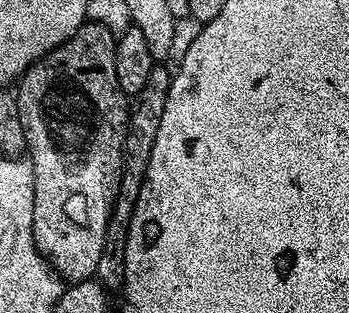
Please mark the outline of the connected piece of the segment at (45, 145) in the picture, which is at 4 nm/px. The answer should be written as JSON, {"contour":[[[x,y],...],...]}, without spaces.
{"contour":[[[93,23],[84,24],[63,45],[56,47],[50,53],[46,53],[39,61],[35,61],[33,65],[27,67],[26,72],[16,82],[20,123],[24,123],[26,153],[28,154],[30,169],[34,173],[34,210],[32,211],[34,241],[38,244],[39,253],[50,264],[50,268],[66,283],[88,281],[97,274],[98,264],[100,263],[100,251],[104,251],[104,235],[108,227],[110,209],[114,205],[115,195],[118,194],[120,171],[122,170],[122,148],[126,138],[126,124],[130,118],[130,111],[127,94],[123,93],[120,83],[116,83],[115,40],[115,34],[110,33],[108,27]]]}

